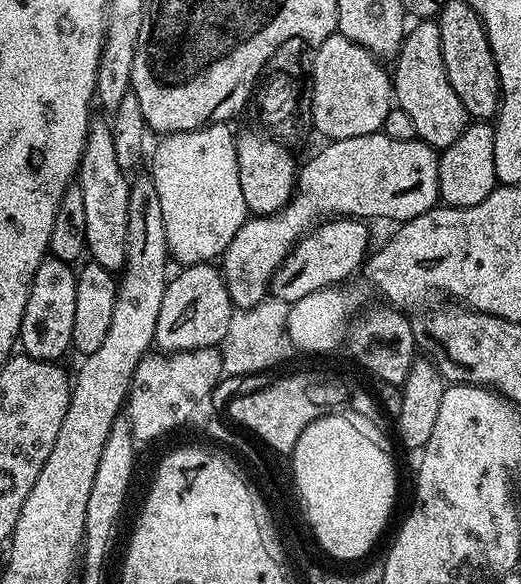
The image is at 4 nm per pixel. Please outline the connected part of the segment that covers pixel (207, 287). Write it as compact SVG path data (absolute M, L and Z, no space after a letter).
M211 262L188 264L180 269L165 287L156 320L154 345L163 352L216 347L227 334L233 311L223 273Z

